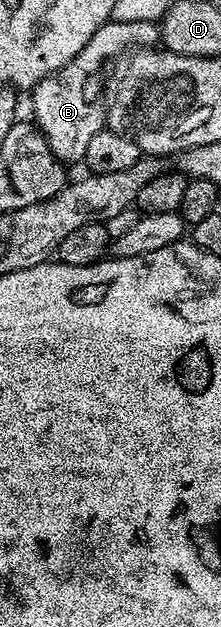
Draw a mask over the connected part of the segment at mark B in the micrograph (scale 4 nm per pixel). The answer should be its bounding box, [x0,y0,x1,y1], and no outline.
[32,19,161,162]

